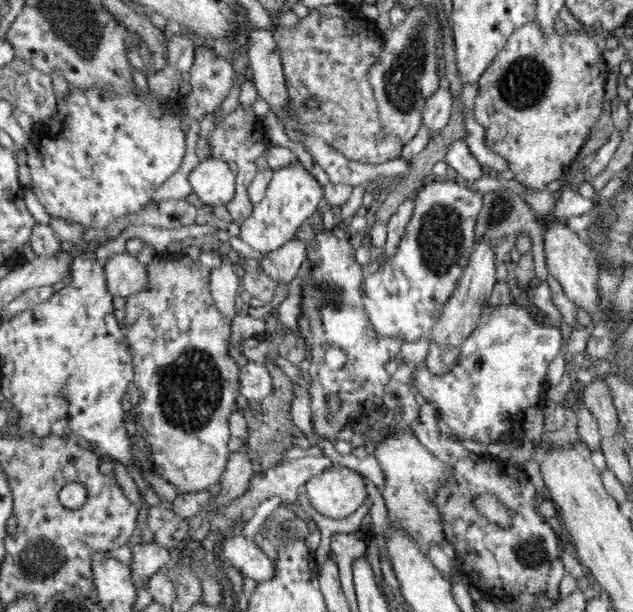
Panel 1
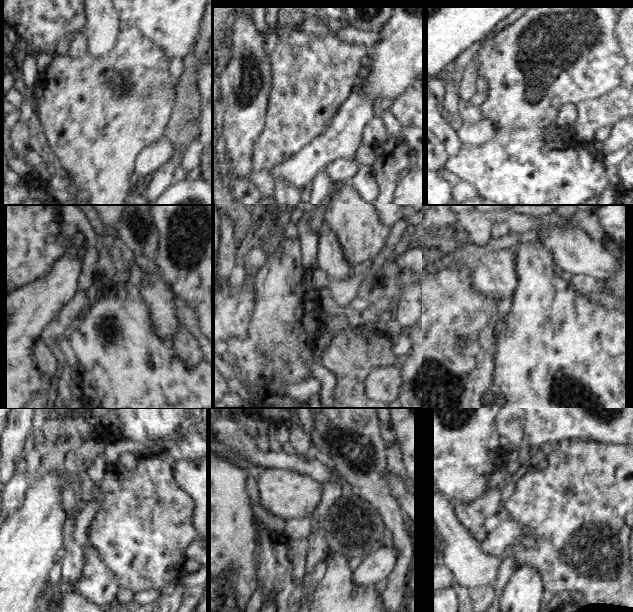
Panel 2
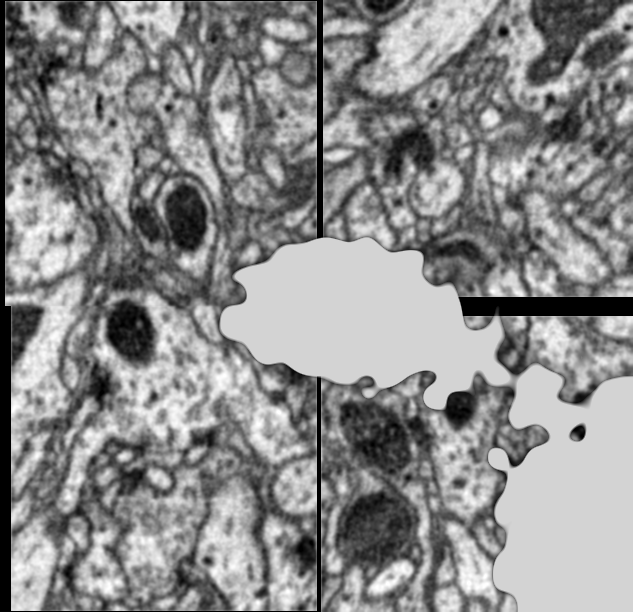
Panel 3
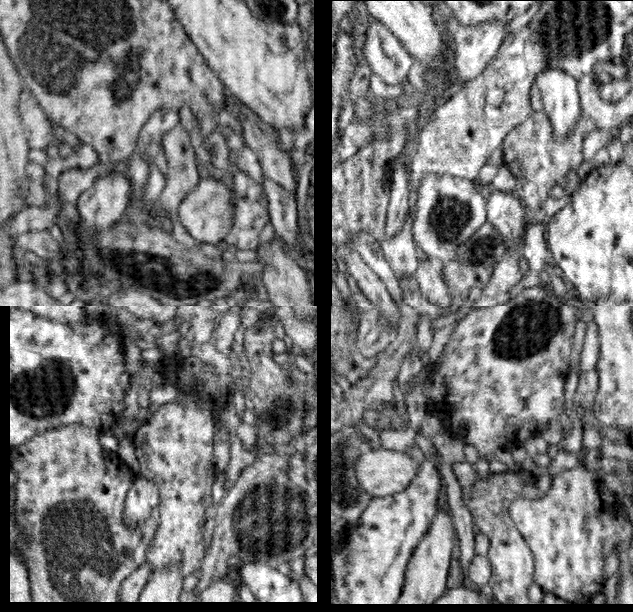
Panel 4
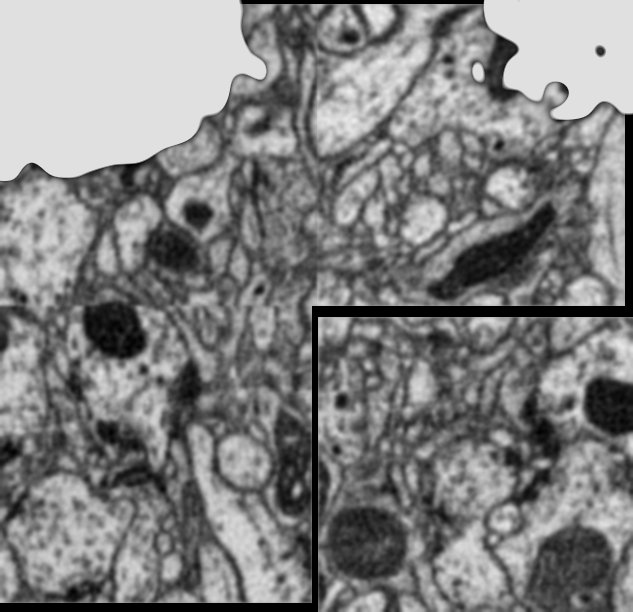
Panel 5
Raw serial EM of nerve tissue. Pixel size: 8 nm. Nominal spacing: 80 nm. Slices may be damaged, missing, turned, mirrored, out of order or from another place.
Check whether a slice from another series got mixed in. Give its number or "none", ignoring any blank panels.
none

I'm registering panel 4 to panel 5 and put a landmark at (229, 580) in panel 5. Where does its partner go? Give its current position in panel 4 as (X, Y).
(415, 574)

